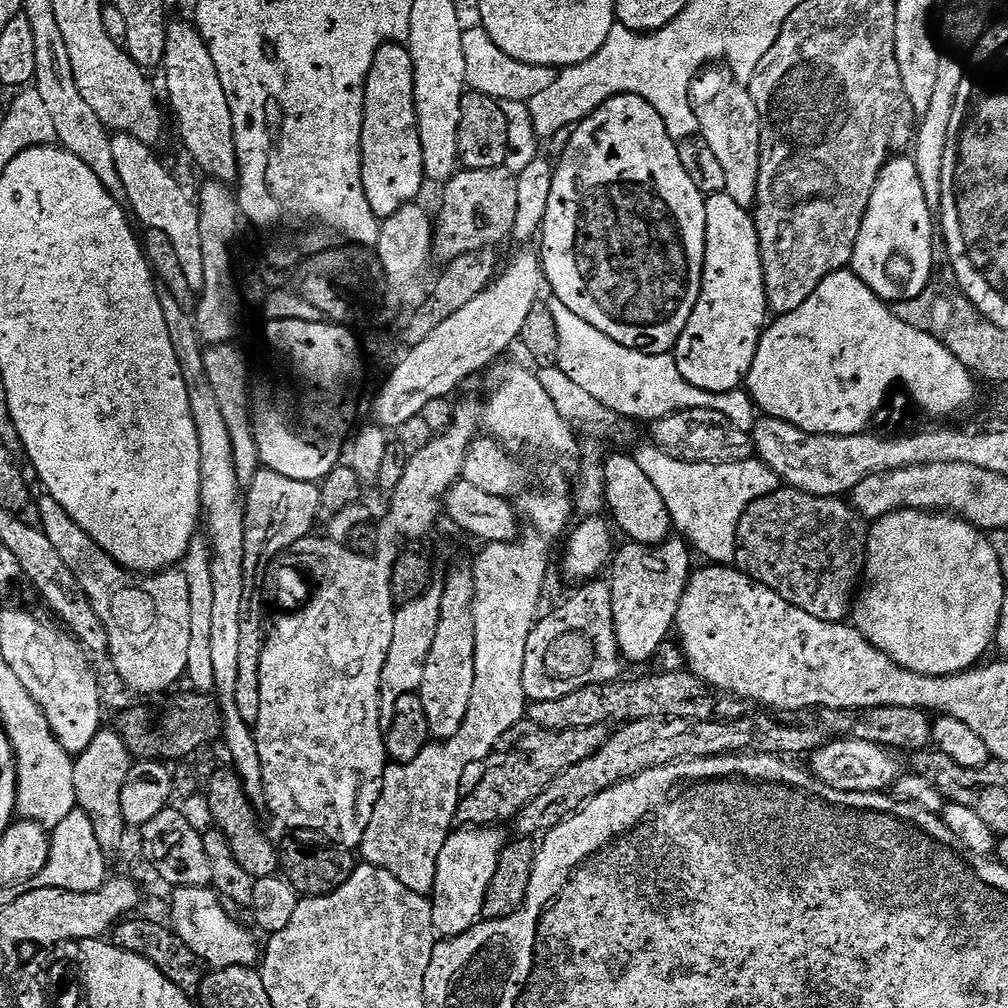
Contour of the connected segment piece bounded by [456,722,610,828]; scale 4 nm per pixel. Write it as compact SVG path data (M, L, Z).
M531 722L515 724L496 743L496 749L484 761L485 777L482 779L482 784L478 786L474 794L461 799L456 811L456 824L469 828L490 828L504 826L500 824L506 823L507 820L508 823L515 821L520 811L530 802L534 802L534 798L538 798L538 794L542 794L563 772L570 770L570 766L578 766L578 762L586 762L586 758L590 758L592 754L603 747L609 735L609 729L603 724L589 728L575 728L565 732L551 732Z

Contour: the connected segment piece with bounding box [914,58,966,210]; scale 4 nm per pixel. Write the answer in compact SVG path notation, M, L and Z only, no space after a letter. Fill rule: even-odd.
M941 59L938 66L938 86L934 86L934 98L930 101L930 110L923 113L914 132L914 149L916 148L914 159L918 166L918 176L922 178L922 190L926 194L926 202L933 210L941 207L940 199L944 196L944 159L950 156L948 131L952 128L952 115L956 112L960 90L965 84L966 68L956 60Z

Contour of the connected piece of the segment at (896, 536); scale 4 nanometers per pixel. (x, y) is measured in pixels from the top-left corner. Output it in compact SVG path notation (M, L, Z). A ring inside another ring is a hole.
M907 508L901 512L891 512L875 521L868 529L866 568L870 575L855 601L850 613L850 620L875 648L882 650L882 654L894 658L894 662L898 662L898 666L902 666L906 670L914 670L914 674L926 674L927 676L953 676L956 672L966 672L970 668L977 667L985 659L983 656L987 654L988 647L990 649L993 647L998 622L1002 618L1002 598L1006 594L1006 588L1004 588L1006 570L1000 565L1000 559L994 550L991 539L981 529L975 528L966 520L961 520L959 516L943 512L919 512L913 508Z

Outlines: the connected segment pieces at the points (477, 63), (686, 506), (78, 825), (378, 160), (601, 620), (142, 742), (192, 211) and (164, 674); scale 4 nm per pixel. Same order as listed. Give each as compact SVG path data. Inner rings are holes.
M482 26L465 29L463 53L466 54L466 72L469 87L475 91L494 97L500 102L520 101L528 103L557 81L559 71L552 67L534 66L510 58L493 42Z
M647 443L635 449L634 455L646 478L650 478L662 494L662 500L672 515L675 531L697 553L700 551L708 559L705 561L716 566L731 565L736 559L736 535L741 518L755 500L781 488L780 477L759 458L733 464L691 464L675 460L655 443Z
M79 806L70 814L66 814L66 818L62 818L62 822L58 822L56 828L51 829L50 839L52 841L50 858L42 874L36 876L35 887L90 894L100 891L101 886L108 883L109 857L98 842L97 835L94 834L94 822L90 822L90 818Z
M386 42L378 54L374 54L364 87L360 157L362 190L366 190L366 202L370 202L370 210L374 210L380 221L398 214L402 206L413 203L426 185L414 102L414 62L403 43Z
M602 581L583 583L561 608L537 620L526 642L526 666L522 670L529 701L550 702L591 684L615 684L621 679L622 655L616 641L612 590Z
M187 690L168 708L164 721L157 728L152 728L148 721L148 712L144 708L128 708L120 712L114 721L116 732L126 742L128 751L133 757L140 760L158 760L161 762L173 762L172 760L184 760L195 752L203 750L207 744L212 744L224 735L224 715L219 703L208 704L209 697L203 692Z
M123 134L113 135L112 149L114 150L114 166L118 166L118 178L122 178L123 199L126 201L127 207L131 209L134 216L134 211L136 211L136 216L144 223L145 229L162 230L162 234L166 234L166 238L170 238L175 267L184 275L184 280L192 287L192 292L199 294L202 290L204 275L202 274L202 230L200 229L200 210L197 201L193 197L192 200L188 197L187 190L168 173L167 166L152 153L155 151L138 138Z
M41 495L38 507L39 527L54 542L54 550L58 550L70 574L78 578L78 586L90 598L94 614L106 626L107 655L112 656L112 668L120 675L121 682L144 696L152 696L183 681L188 675L186 662L190 659L190 586L184 571L130 572L110 558L52 496Z

